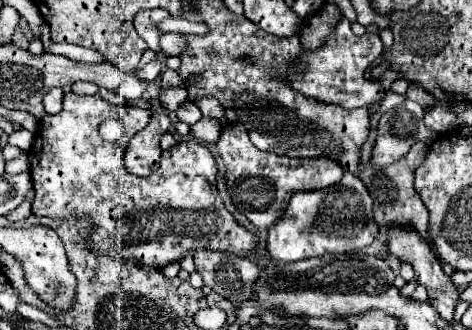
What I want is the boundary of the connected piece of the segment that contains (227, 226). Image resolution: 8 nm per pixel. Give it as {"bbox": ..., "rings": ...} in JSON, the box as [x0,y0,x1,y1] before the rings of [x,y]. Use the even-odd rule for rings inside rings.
{"bbox":[29,94,259,270],"rings":[[[65,94],[63,110],[53,116],[43,116],[29,150],[35,188],[33,214],[61,220],[85,216],[91,222],[87,236],[87,248],[91,252],[157,270],[179,264],[197,250],[259,260],[257,234],[233,218],[213,186],[217,164],[207,146],[199,142],[179,142],[173,150],[163,152],[153,176],[139,178],[127,172],[127,144],[133,134],[149,124],[149,118],[151,112],[143,108],[119,108],[101,96]],[[113,118],[121,120],[125,128],[117,142],[103,140],[99,134],[101,122]]]}

